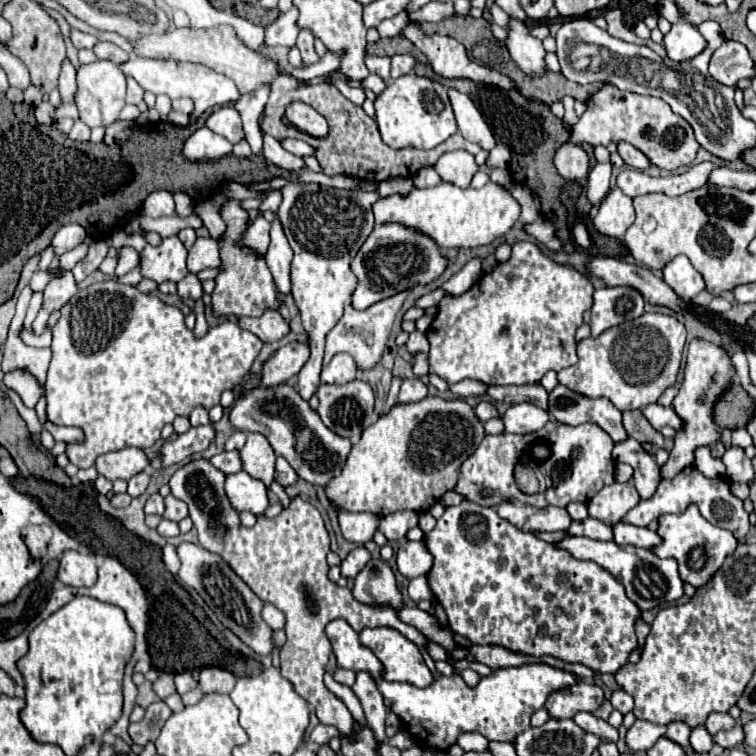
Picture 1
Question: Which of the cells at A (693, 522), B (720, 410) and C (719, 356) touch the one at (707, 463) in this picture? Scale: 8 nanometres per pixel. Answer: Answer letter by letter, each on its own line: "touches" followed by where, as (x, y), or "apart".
A: apart
B: apart
C: touches (696, 448)

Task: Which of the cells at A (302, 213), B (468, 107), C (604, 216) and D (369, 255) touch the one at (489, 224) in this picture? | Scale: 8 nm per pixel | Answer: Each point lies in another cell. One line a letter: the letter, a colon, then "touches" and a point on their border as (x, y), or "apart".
A: touches (372, 210)
B: apart
C: apart
D: touches (413, 230)

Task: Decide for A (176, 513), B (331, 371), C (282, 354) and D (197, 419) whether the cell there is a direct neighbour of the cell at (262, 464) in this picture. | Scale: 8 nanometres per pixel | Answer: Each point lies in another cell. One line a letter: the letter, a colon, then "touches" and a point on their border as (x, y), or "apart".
A: apart
B: apart
C: apart
D: apart

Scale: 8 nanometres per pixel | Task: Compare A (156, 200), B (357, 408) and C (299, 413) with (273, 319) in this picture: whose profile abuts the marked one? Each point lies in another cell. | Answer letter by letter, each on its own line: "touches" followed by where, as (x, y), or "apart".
A: apart
B: apart
C: apart

